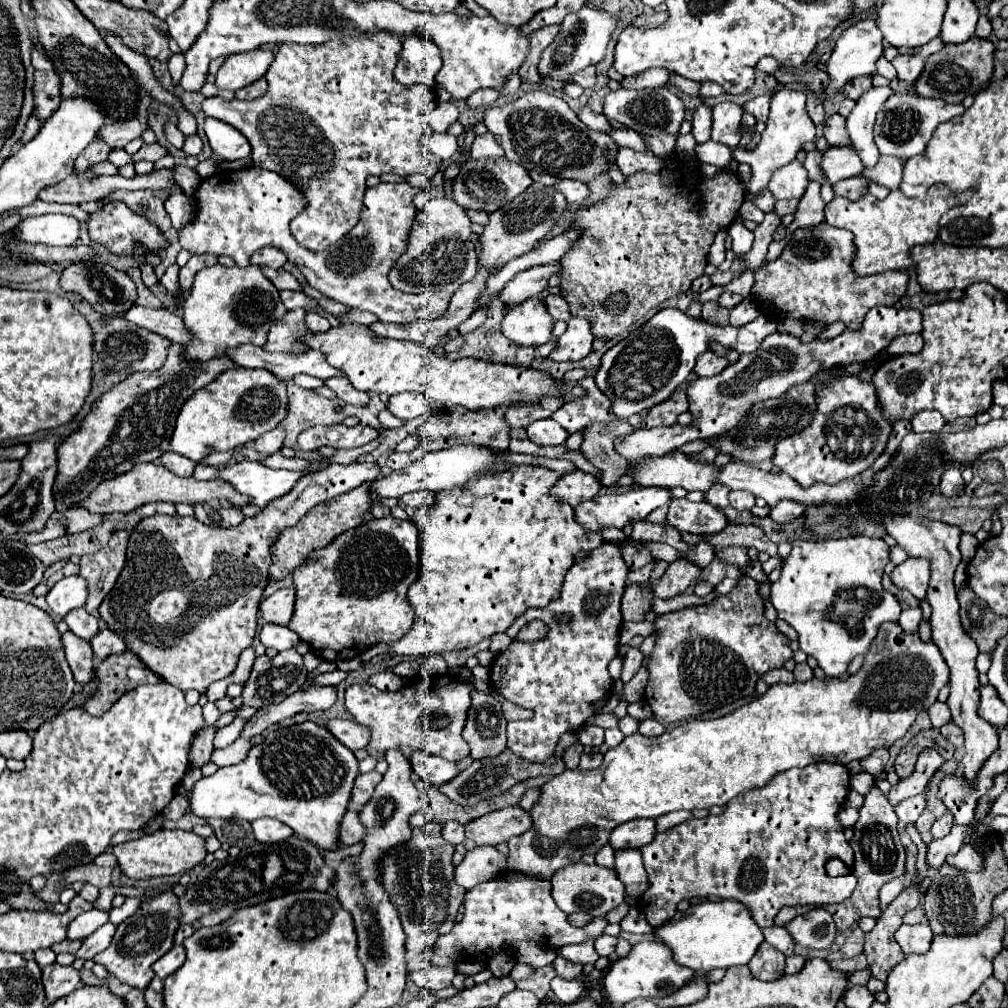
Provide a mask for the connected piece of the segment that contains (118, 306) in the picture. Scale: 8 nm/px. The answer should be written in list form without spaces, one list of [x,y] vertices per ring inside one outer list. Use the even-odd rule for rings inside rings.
[[[95,259],[69,265],[61,275],[61,287],[65,291],[79,293],[87,303],[93,305],[95,311],[99,311],[105,317],[121,317],[121,315],[125,315],[125,311],[131,309],[131,305],[135,305],[135,299],[137,299],[137,287],[129,279],[127,273],[117,271],[111,265],[95,261]]]

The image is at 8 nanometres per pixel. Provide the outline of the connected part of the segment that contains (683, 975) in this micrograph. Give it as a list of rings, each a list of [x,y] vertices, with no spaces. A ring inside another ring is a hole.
[[[641,941],[629,951],[627,957],[617,959],[609,965],[607,975],[603,977],[603,991],[607,1001],[617,1005],[625,1005],[641,997],[659,999],[665,995],[673,995],[677,989],[687,985],[693,975],[693,969],[685,969],[683,965],[677,965],[677,961],[673,961],[673,953],[669,953],[669,947],[661,945],[661,941]]]

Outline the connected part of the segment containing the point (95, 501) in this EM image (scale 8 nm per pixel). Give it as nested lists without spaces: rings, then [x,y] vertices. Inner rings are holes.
[[[159,461],[137,465],[137,469],[131,469],[129,473],[117,475],[109,481],[101,481],[101,485],[85,499],[81,501],[79,507],[87,509],[89,513],[99,513],[99,515],[109,515],[109,513],[129,513],[135,511],[137,507],[145,503],[155,503],[155,501],[169,501],[169,503],[209,503],[217,499],[229,499],[235,505],[245,505],[249,503],[247,497],[239,495],[229,483],[221,479],[211,479],[211,481],[199,481],[195,477],[177,477],[169,469],[165,469]]]

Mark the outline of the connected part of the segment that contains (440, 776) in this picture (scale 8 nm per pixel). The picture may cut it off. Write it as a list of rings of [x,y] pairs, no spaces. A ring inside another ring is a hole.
[[[415,751],[411,755],[411,767],[421,779],[429,781],[431,785],[443,785],[453,777],[457,777],[459,773],[455,763],[445,761],[441,757],[433,757],[431,753],[425,753],[425,751]]]

